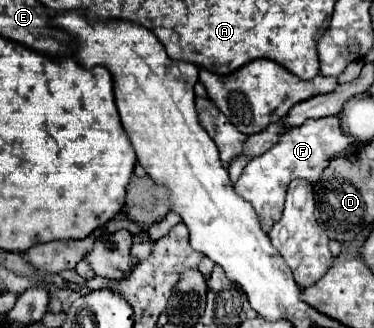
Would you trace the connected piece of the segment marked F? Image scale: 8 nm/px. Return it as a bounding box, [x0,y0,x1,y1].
[235,117,353,231]

